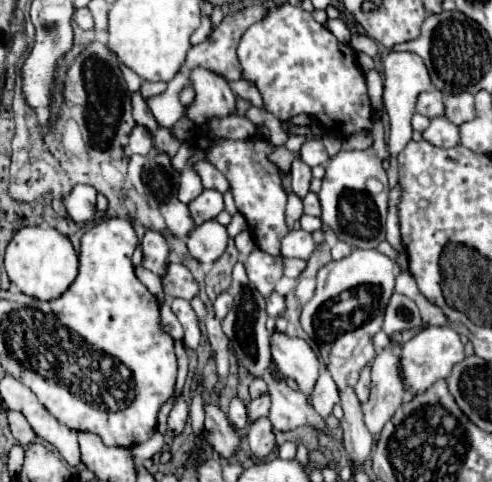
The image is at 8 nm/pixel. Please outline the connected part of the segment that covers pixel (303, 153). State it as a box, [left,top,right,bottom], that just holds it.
[298,138,330,166]

